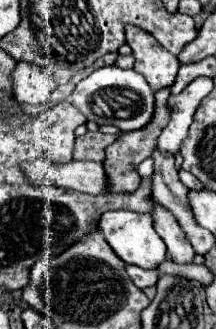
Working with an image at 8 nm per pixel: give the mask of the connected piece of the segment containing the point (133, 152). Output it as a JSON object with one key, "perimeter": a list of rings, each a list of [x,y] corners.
{"perimeter":[[[170,88],[156,92],[156,116],[152,118],[152,124],[148,124],[148,128],[140,130],[140,132],[124,132],[120,136],[120,140],[116,140],[116,144],[110,144],[106,148],[106,160],[104,160],[104,172],[108,176],[108,192],[134,192],[140,186],[140,176],[136,172],[138,164],[144,158],[150,158],[154,148],[156,148],[156,140],[162,132],[162,128],[168,124],[168,108],[166,108],[166,100],[170,96]]]}

